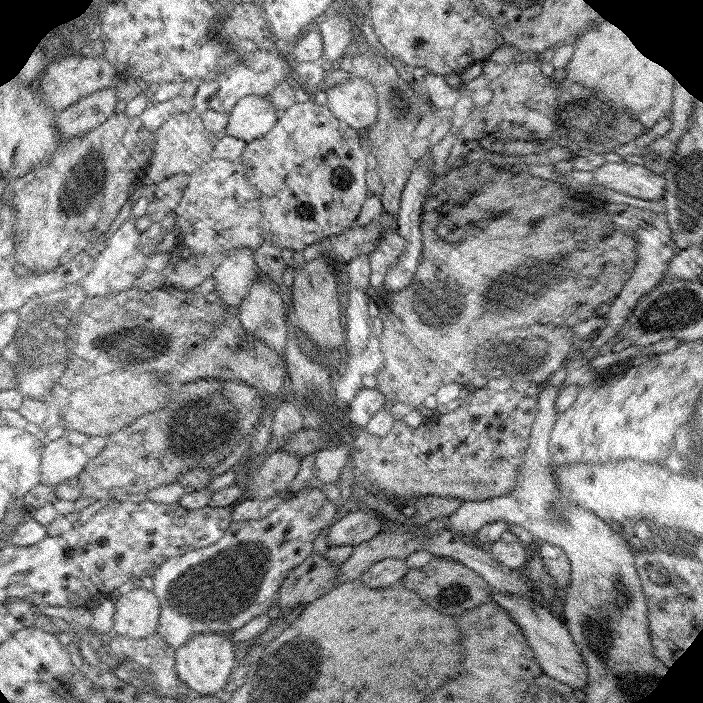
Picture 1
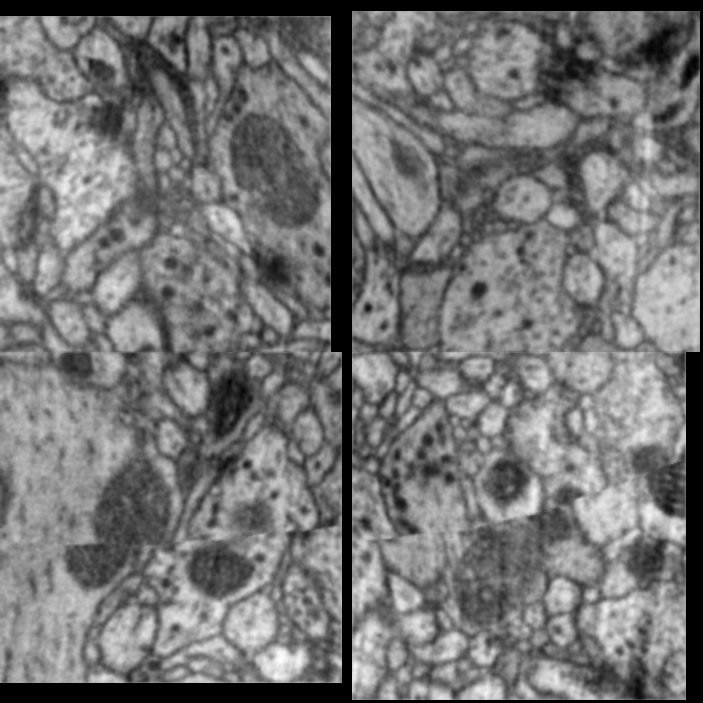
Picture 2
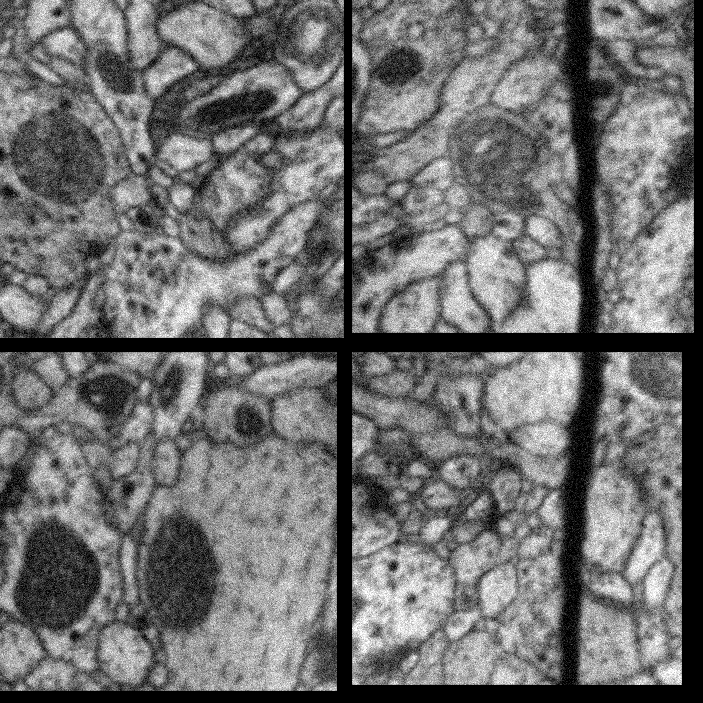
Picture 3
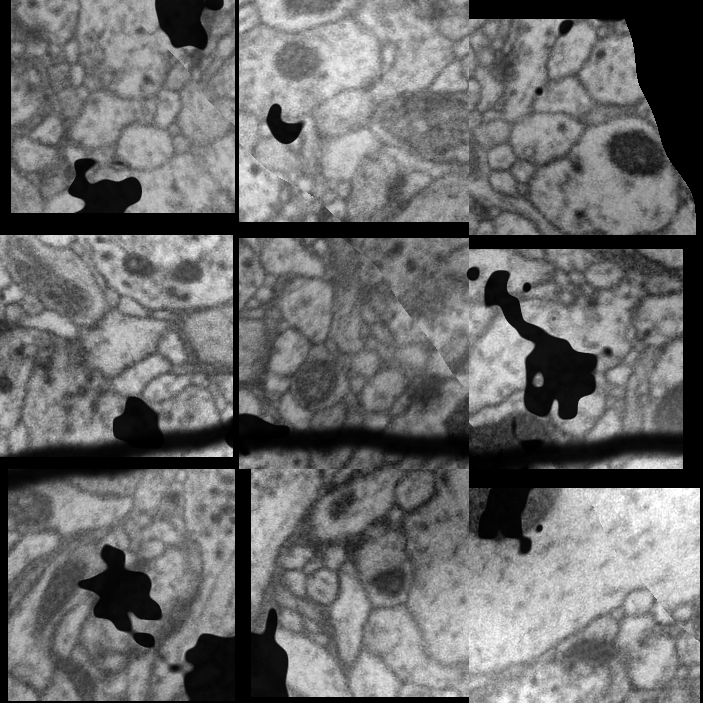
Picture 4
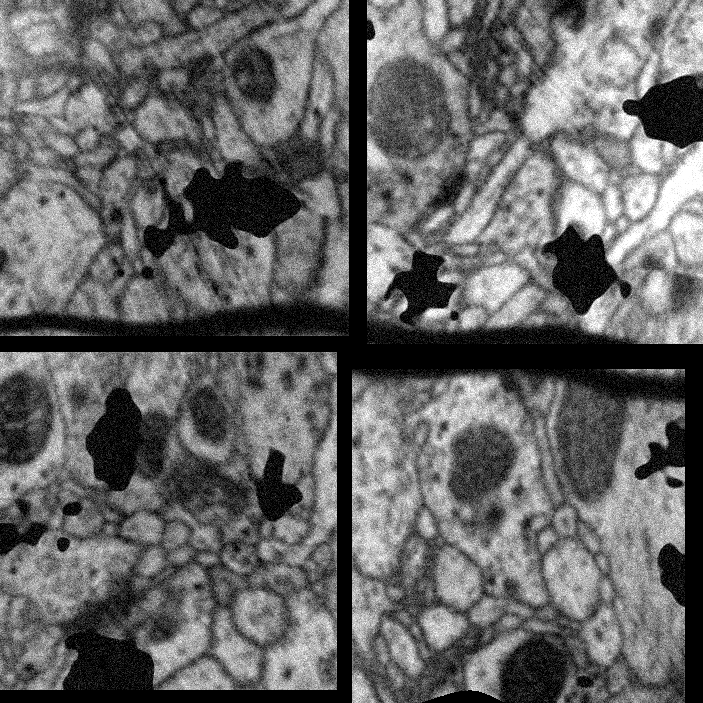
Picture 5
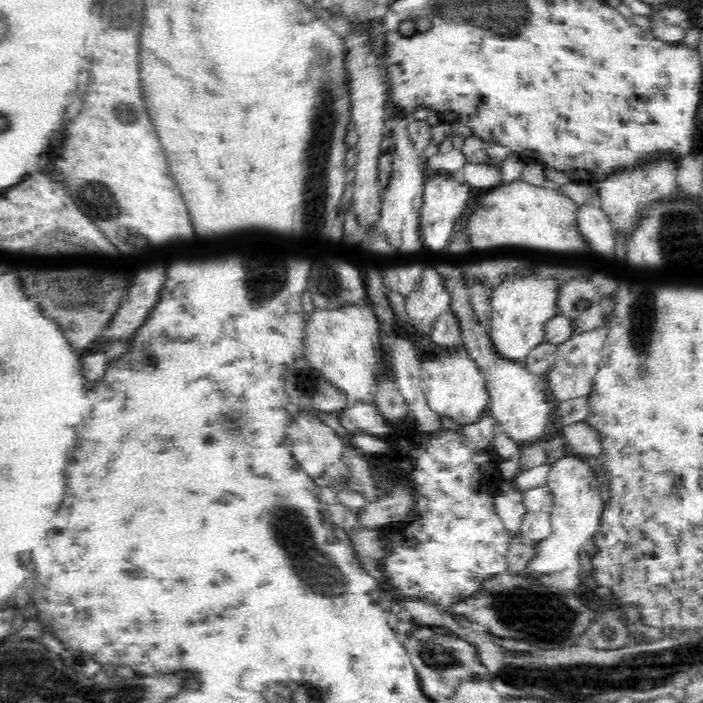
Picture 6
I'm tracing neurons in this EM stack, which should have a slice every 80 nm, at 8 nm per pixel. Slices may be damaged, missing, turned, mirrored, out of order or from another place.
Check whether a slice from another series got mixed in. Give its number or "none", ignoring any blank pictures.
6

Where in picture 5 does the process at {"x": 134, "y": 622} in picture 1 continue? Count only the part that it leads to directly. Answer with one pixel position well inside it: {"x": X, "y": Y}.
{"x": 457, "y": 582}

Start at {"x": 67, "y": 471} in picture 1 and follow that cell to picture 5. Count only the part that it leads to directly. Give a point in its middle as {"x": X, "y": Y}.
{"x": 290, "y": 529}

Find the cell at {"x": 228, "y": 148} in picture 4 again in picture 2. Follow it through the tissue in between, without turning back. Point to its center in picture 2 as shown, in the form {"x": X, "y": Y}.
{"x": 529, "y": 370}

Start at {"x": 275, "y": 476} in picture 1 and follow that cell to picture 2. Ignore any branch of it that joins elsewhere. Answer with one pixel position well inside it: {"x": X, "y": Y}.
{"x": 307, "y": 431}

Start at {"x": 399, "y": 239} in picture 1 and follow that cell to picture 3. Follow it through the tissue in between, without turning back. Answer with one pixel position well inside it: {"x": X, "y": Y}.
{"x": 651, "y": 548}

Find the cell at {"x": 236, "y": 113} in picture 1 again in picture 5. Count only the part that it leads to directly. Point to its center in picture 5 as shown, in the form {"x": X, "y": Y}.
{"x": 148, "y": 206}

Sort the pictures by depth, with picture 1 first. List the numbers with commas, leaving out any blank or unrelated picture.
1, 4, 3, 2, 5

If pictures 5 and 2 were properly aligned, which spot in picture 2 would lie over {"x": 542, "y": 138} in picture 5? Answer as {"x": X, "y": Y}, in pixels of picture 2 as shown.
{"x": 162, "y": 228}

